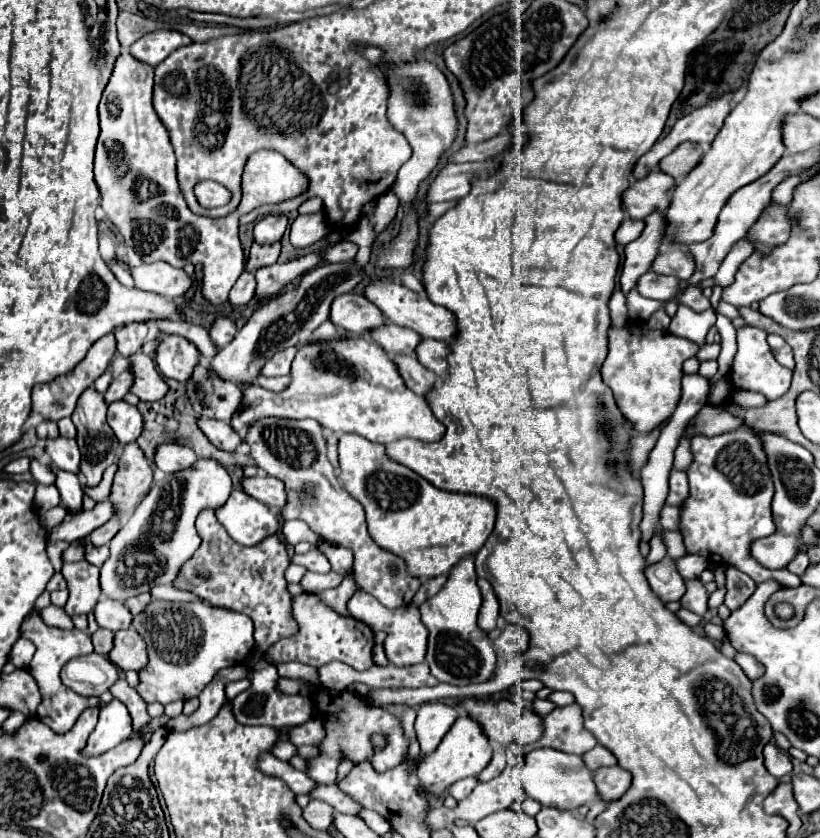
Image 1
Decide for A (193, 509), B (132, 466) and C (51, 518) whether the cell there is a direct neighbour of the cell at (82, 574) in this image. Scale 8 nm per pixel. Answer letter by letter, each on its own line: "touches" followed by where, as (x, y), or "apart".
A: touches (99, 582)
B: apart
C: apart

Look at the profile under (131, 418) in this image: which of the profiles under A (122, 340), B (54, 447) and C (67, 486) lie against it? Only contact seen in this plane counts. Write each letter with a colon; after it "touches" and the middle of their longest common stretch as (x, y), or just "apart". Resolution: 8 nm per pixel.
A: apart
B: apart
C: apart

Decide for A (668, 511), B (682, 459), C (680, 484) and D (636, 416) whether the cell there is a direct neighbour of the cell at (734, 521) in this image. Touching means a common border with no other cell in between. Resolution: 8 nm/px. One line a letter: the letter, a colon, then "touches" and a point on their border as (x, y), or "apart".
A: touches (678, 518)
B: touches (691, 455)
C: touches (688, 488)
D: apart

